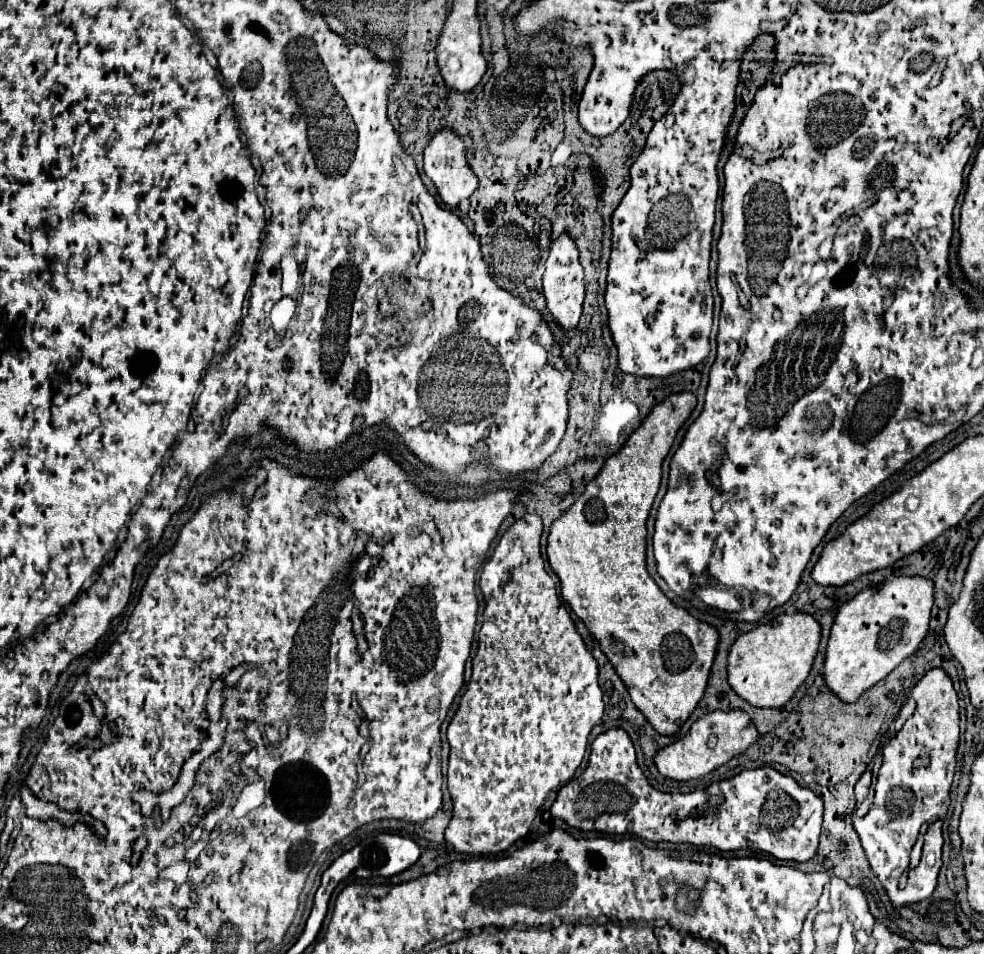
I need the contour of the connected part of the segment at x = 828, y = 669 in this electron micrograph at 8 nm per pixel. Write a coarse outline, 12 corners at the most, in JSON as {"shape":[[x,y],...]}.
{"shape":[[892,576],[836,612],[824,682],[854,702],[914,654],[934,584]]}

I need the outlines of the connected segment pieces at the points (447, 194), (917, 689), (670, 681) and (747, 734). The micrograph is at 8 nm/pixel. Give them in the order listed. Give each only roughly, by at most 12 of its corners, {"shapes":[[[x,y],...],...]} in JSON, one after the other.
{"shapes":[[[436,130],[424,170],[456,208],[478,188],[462,138]],[[926,672],[912,718],[856,784],[854,826],[895,907],[934,892],[960,706]],[[656,402],[552,524],[564,600],[656,732],[702,700],[716,628],[646,570]],[[742,710],[700,716],[656,752],[674,780],[700,778],[758,740]]]}

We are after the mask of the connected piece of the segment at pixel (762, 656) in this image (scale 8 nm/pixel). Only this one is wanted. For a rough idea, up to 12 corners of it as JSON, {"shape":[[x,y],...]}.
{"shape":[[778,616],[734,640],[728,684],[782,708],[810,674],[820,624]]}

